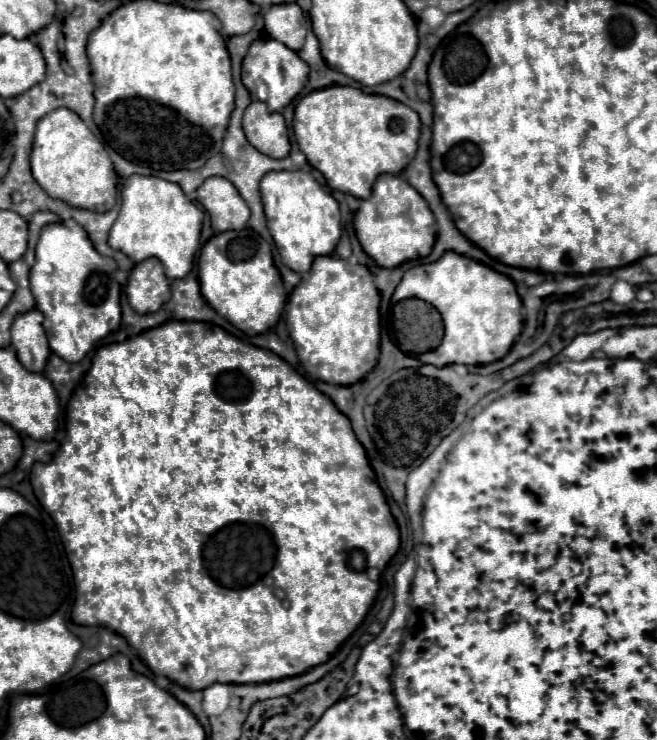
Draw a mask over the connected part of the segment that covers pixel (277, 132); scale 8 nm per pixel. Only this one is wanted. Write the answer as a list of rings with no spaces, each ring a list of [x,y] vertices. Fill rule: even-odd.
[[[253,100],[247,106],[243,114],[243,130],[247,140],[265,156],[285,158],[291,150],[283,116],[271,112],[261,100]]]

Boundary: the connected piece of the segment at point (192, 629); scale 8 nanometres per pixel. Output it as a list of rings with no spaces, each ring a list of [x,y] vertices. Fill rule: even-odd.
[[[165,322],[135,338],[103,348],[95,352],[91,370],[69,400],[63,448],[59,448],[49,464],[33,464],[31,470],[31,484],[39,504],[45,512],[51,512],[59,534],[65,536],[63,548],[67,548],[75,580],[73,622],[107,626],[121,634],[155,674],[167,676],[189,690],[203,690],[215,682],[273,682],[299,676],[309,668],[327,662],[355,632],[377,598],[379,584],[367,576],[367,570],[383,570],[399,548],[399,526],[376,482],[365,448],[351,430],[349,418],[283,358],[271,350],[241,342],[215,324]],[[251,600],[255,600],[253,610],[239,610],[223,616],[223,604],[251,604]],[[195,616],[223,616],[225,620],[197,620]]]

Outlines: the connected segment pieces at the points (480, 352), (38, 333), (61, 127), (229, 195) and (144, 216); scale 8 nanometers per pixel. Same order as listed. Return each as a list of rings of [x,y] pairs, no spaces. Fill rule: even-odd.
[[[445,252],[437,262],[409,268],[395,288],[391,300],[399,302],[411,296],[431,302],[445,322],[441,346],[421,354],[421,364],[443,368],[447,364],[475,366],[501,360],[509,352],[523,326],[521,298],[515,290],[515,284],[507,276],[457,252]]]
[[[29,310],[19,314],[11,326],[11,346],[19,356],[19,362],[31,372],[41,372],[49,356],[47,334],[43,330],[43,314]]]
[[[57,108],[39,120],[31,152],[31,172],[51,198],[59,198],[69,206],[107,212],[117,202],[117,174],[109,154],[83,120],[69,108]]]
[[[207,178],[197,188],[197,202],[209,212],[213,232],[225,232],[231,228],[247,226],[249,208],[239,196],[237,188],[227,178]]]
[[[131,176],[121,192],[121,210],[111,228],[109,244],[125,252],[133,262],[143,262],[155,256],[163,262],[167,278],[183,278],[193,268],[193,258],[199,248],[203,212],[187,200],[183,190],[157,176]]]

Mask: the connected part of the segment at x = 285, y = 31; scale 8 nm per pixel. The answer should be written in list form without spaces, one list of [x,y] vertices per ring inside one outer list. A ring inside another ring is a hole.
[[[295,2],[275,4],[265,12],[267,34],[283,42],[291,50],[299,50],[303,46],[307,28],[309,28],[309,22]]]

